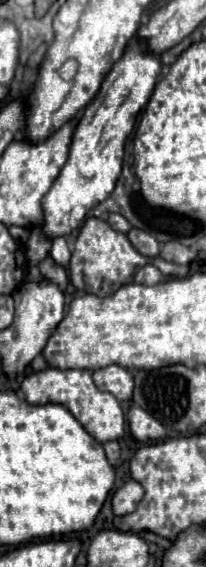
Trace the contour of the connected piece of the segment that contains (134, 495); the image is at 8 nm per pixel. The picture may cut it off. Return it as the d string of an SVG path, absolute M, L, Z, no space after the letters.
M126 481L112 497L112 513L114 515L128 515L136 509L140 499L144 497L144 489L136 481Z

